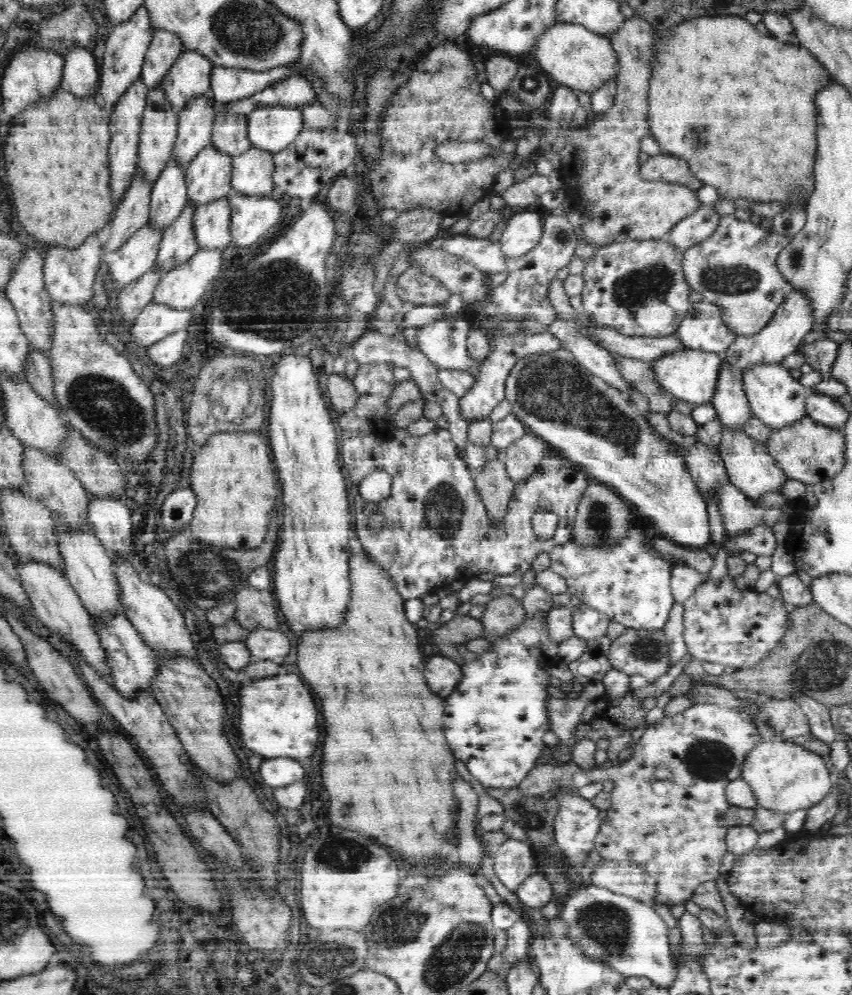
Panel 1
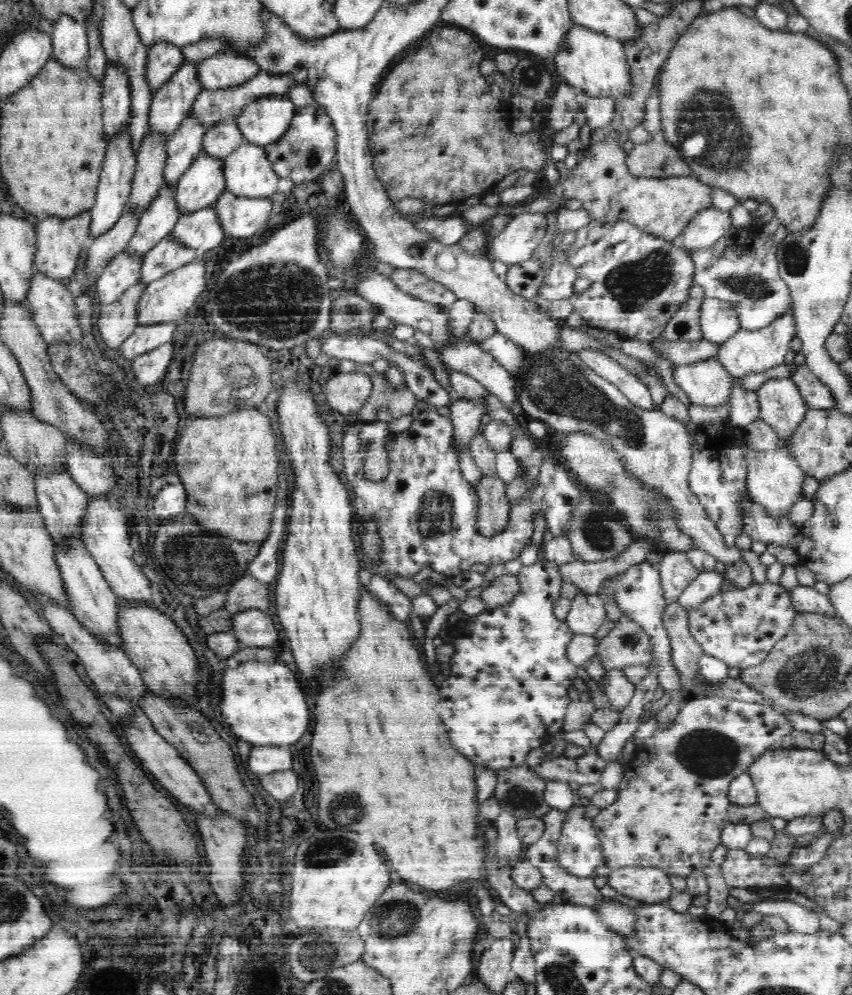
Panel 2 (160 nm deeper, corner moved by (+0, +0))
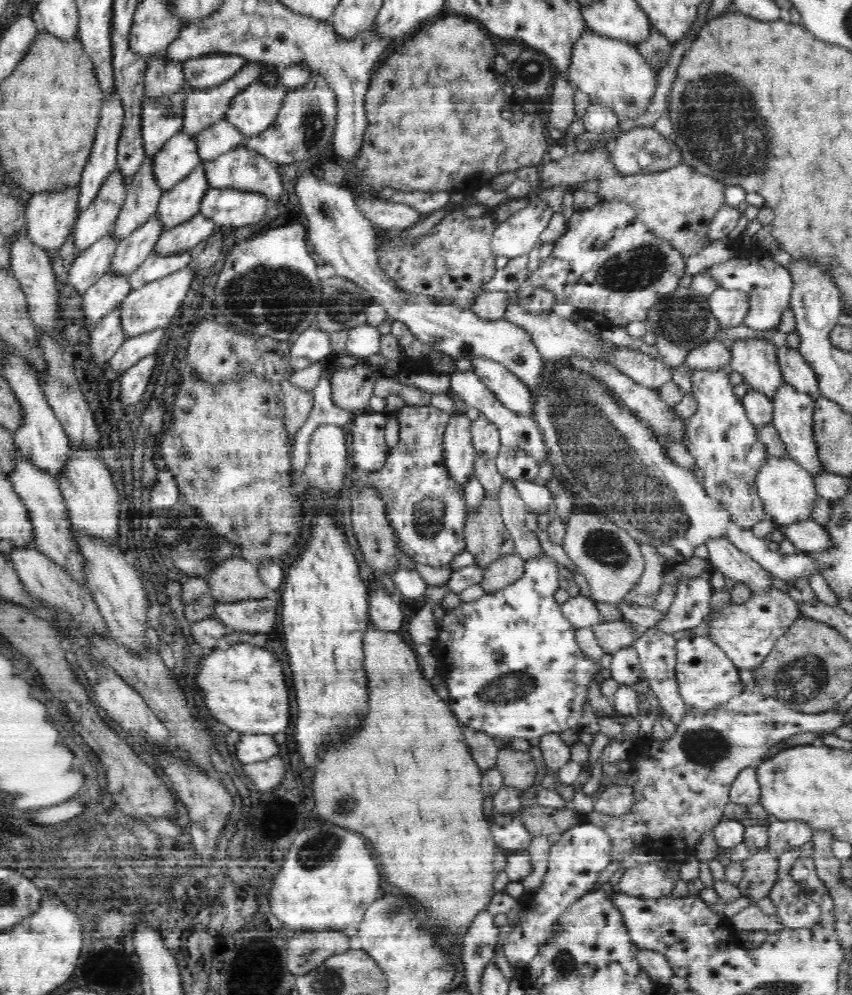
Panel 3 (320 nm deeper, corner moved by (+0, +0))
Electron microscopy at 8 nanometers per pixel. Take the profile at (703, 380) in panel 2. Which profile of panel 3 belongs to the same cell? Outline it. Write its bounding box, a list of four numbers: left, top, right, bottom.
[683,369,770,530]

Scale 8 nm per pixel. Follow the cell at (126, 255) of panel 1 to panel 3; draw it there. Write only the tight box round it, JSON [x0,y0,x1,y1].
[81,272,132,323]

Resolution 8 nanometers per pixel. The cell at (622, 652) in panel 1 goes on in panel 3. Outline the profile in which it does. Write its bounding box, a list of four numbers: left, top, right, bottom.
[593,620,635,656]

